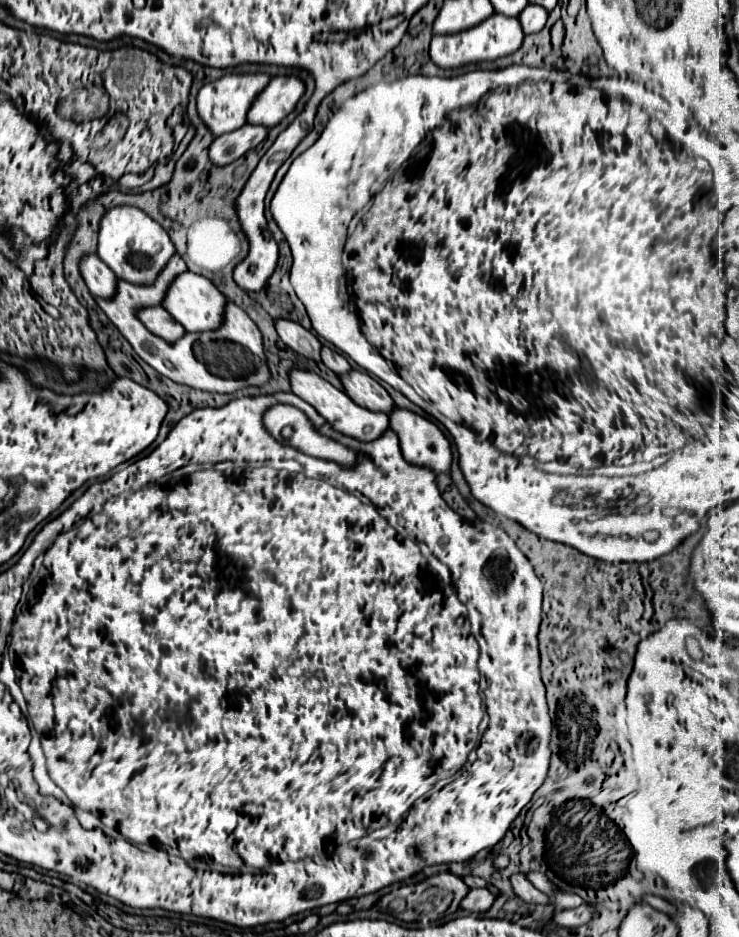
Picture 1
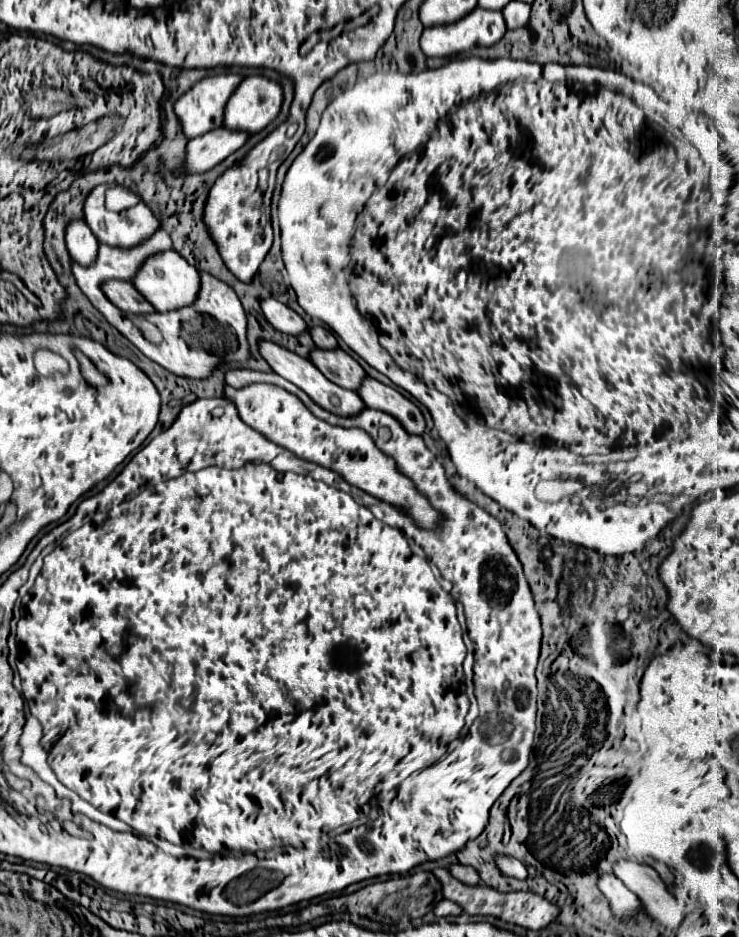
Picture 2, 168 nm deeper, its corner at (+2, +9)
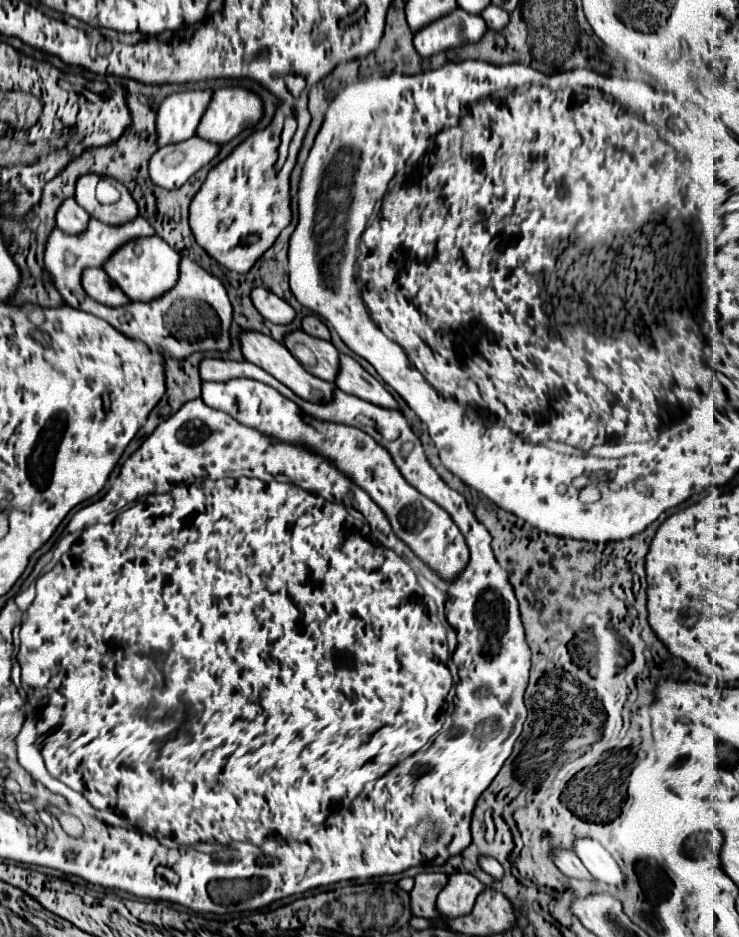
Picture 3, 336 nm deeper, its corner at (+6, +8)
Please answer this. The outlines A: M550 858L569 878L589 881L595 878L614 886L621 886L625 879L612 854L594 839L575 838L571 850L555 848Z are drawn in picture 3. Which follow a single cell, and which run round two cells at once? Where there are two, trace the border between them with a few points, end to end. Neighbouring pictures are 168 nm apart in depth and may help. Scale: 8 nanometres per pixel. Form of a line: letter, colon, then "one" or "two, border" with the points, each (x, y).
A: two, border (572, 849), (582, 864), (593, 878)

